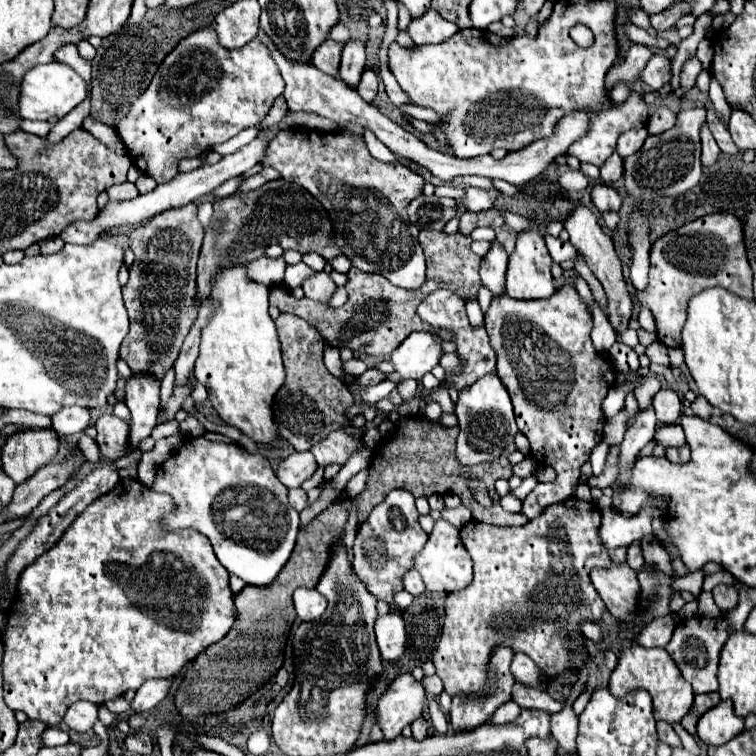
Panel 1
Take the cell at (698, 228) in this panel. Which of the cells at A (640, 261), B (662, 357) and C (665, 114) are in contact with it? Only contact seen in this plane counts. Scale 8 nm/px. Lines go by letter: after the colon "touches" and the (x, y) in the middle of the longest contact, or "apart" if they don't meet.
A: touches (648, 271)
B: touches (662, 343)
C: apart

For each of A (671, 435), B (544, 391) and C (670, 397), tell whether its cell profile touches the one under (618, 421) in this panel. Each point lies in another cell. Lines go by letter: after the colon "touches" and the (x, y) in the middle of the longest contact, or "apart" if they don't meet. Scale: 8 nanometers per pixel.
A: apart
B: touches (603, 430)
C: apart

